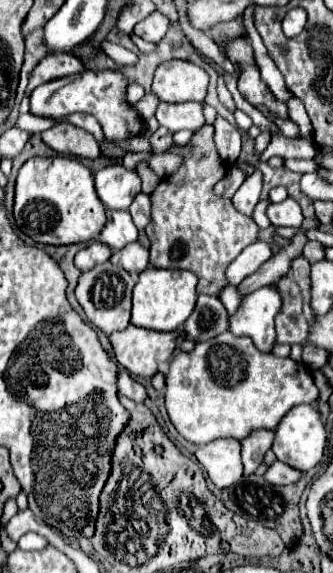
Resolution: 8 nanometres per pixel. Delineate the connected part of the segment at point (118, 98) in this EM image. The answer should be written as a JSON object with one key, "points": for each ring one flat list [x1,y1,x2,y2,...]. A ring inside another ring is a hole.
{"points":[[86,70,82,74,74,74,72,78,60,78,38,86,30,94,30,114,50,120,62,120,74,112,92,114,100,122,108,140,126,140,144,130,142,118,126,104,126,86,126,78,120,72]]}

